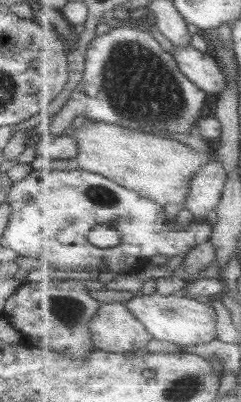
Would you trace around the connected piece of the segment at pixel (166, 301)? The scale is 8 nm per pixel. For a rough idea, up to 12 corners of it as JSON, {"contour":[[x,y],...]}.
{"contour":[[178,293],[125,303],[178,348],[218,339],[219,311]]}

